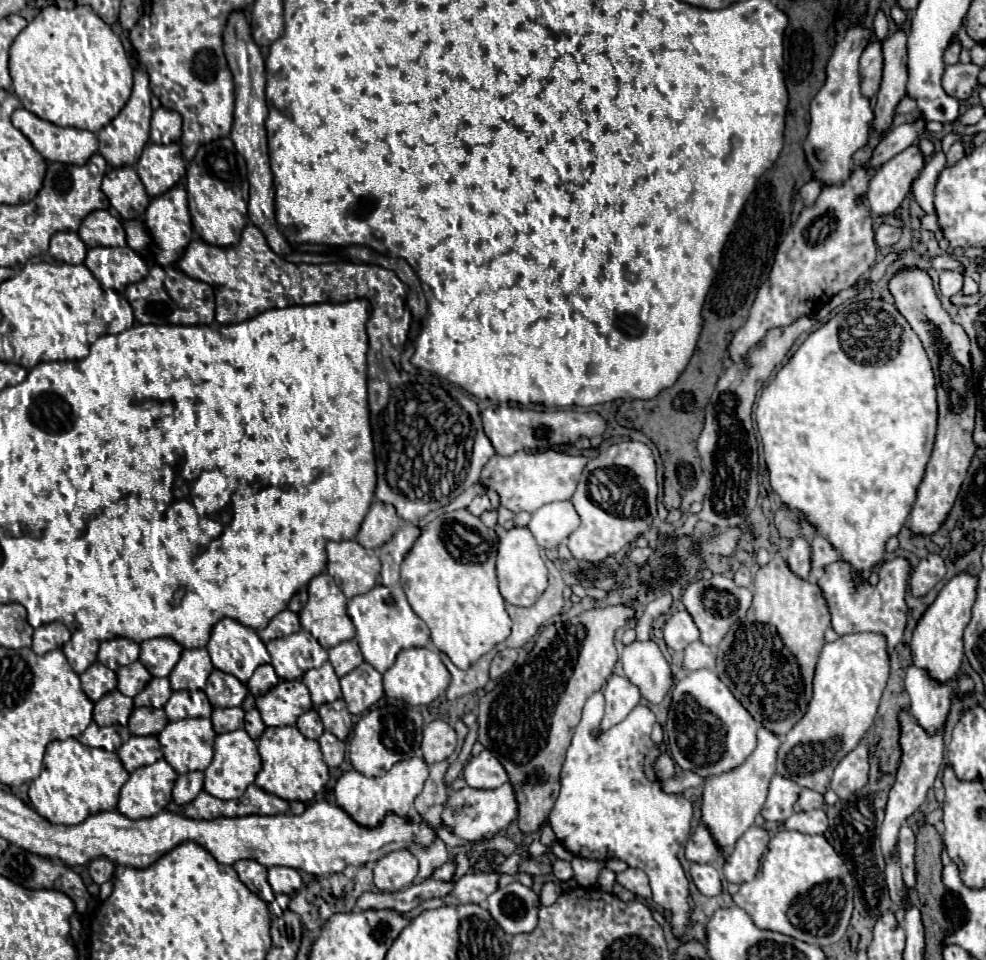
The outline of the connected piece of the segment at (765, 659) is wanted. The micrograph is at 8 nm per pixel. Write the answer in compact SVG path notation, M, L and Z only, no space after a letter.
M776 552L774 558L766 566L760 566L754 576L754 600L746 612L746 618L740 622L740 634L732 634L730 640L724 636L720 642L716 672L758 724L764 724L768 730L784 736L804 716L812 698L814 668L824 646L824 630L828 626L830 612L824 604L820 586L800 580L788 568L782 554Z

